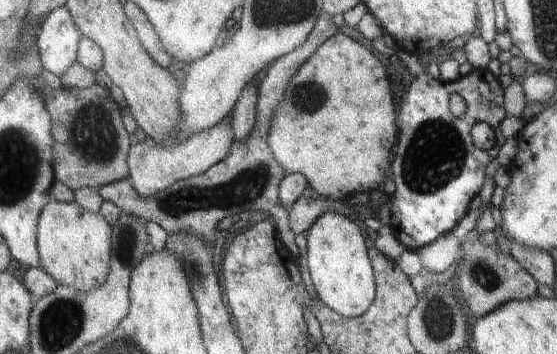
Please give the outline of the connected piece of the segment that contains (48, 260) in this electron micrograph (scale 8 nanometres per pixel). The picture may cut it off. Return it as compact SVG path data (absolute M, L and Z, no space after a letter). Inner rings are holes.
M49 202L39 218L38 247L41 268L59 286L91 292L108 282L112 271L112 226L100 213L92 213L76 202Z

